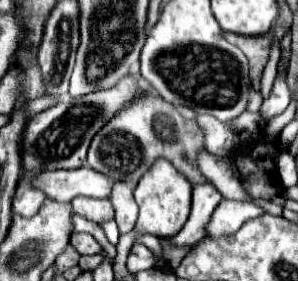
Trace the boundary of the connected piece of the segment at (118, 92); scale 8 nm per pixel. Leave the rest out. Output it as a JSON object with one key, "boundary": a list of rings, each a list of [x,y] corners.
{"boundary":[[[126,76],[106,92],[94,92],[80,98],[66,96],[56,106],[32,116],[22,132],[22,144],[20,144],[22,172],[82,168],[86,162],[86,150],[90,146],[90,140],[98,132],[98,128],[102,128],[102,124],[106,124],[106,120],[110,120],[110,116],[118,112],[118,108],[122,108],[126,100],[130,100],[134,90],[140,90],[138,82]]]}

